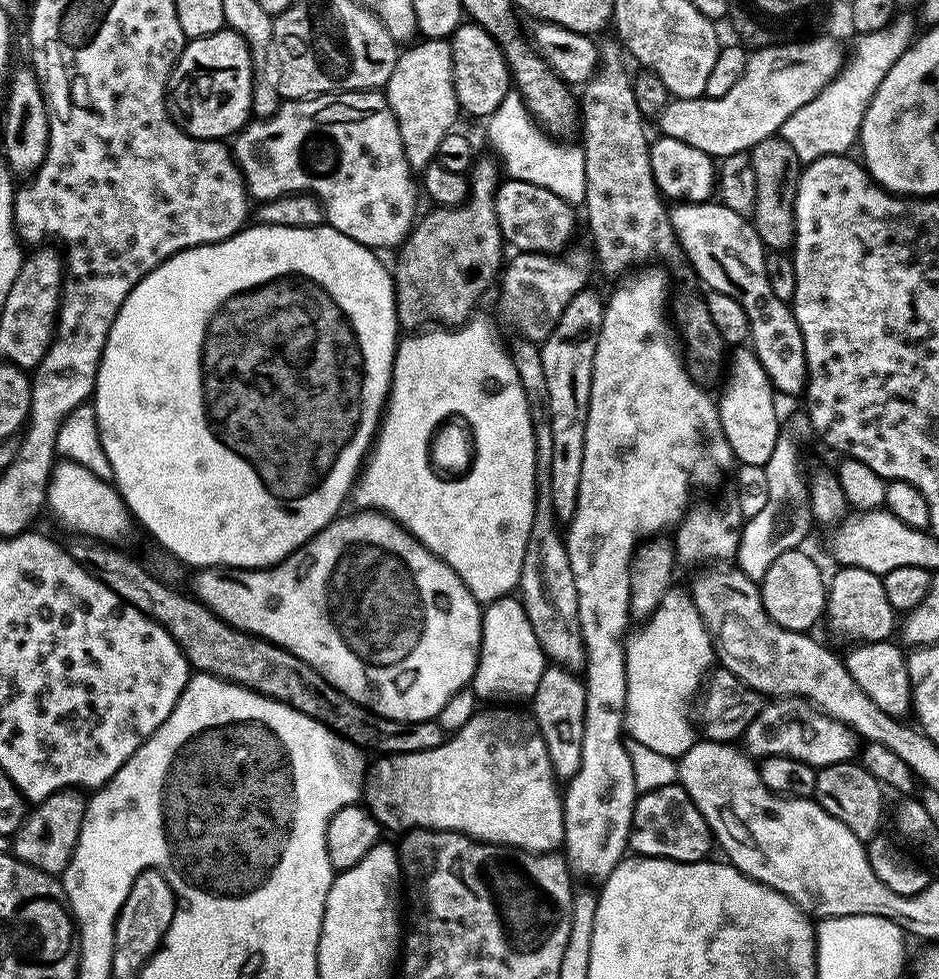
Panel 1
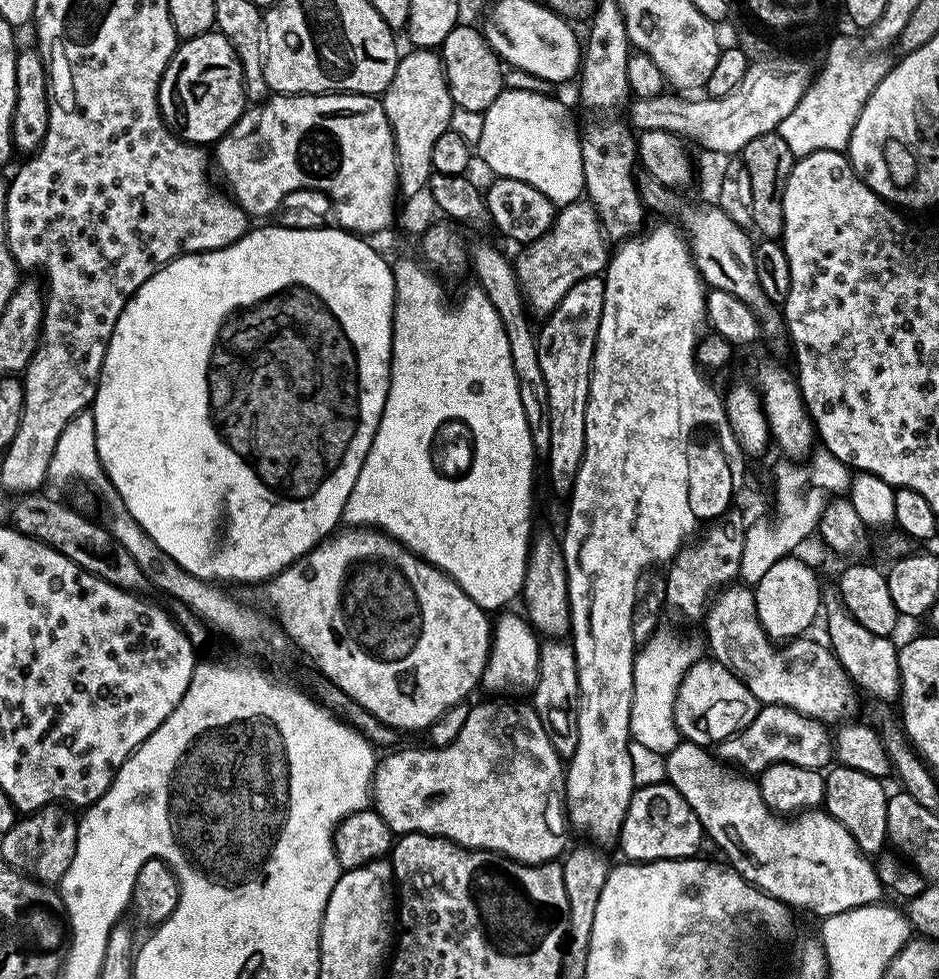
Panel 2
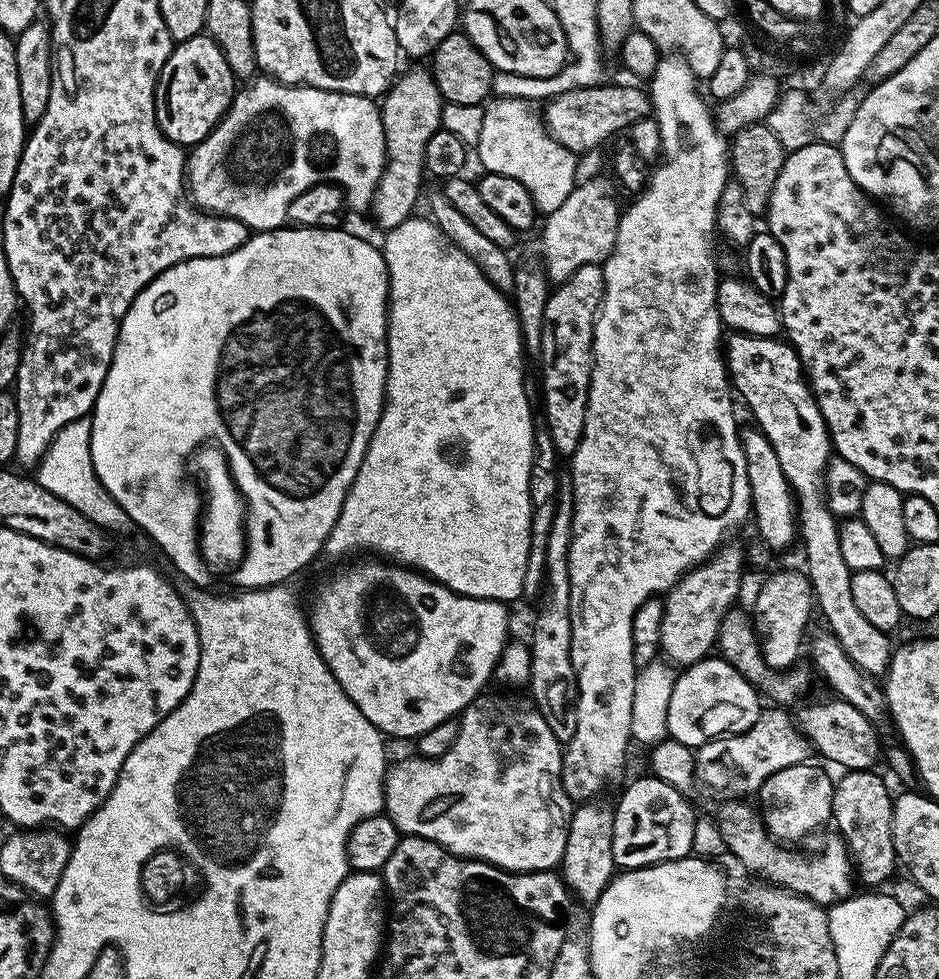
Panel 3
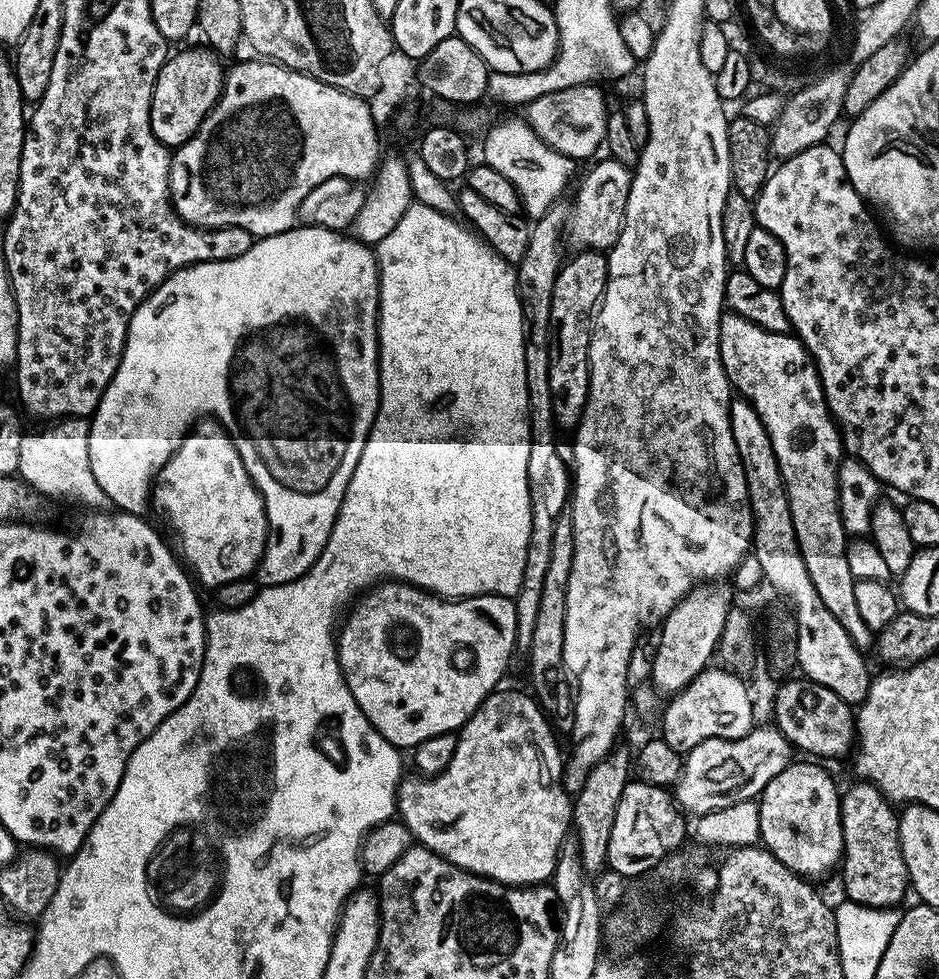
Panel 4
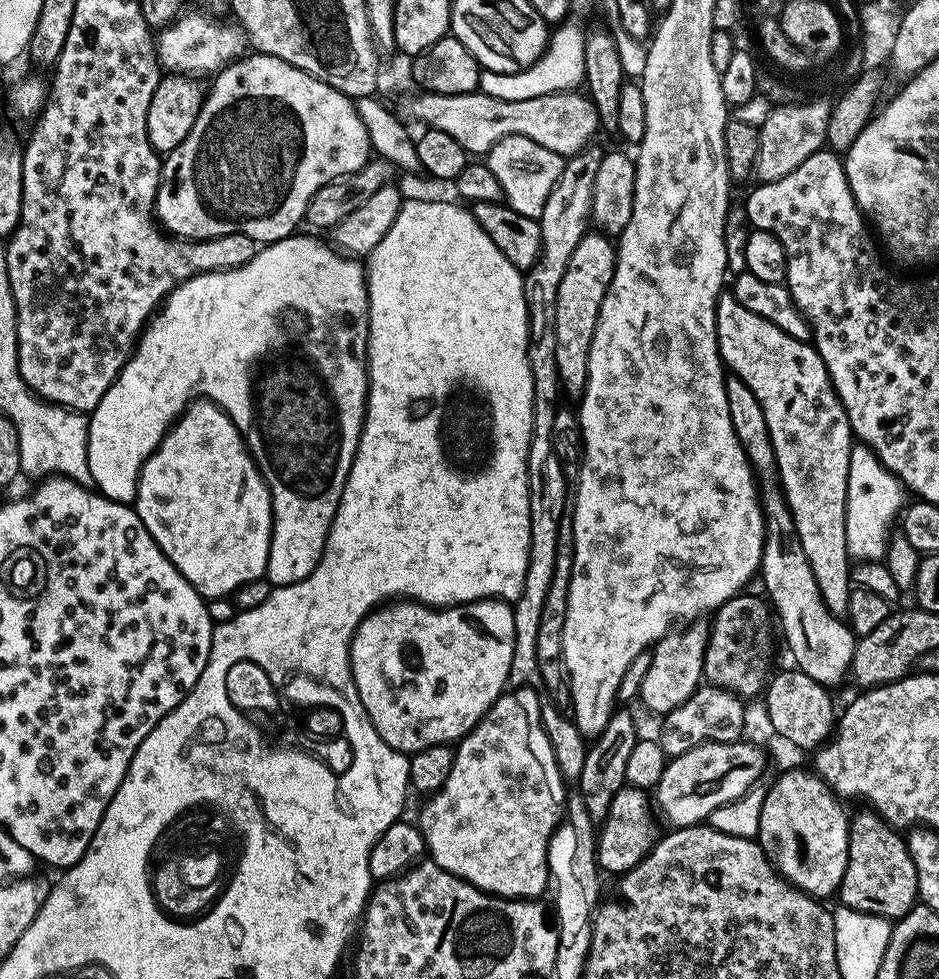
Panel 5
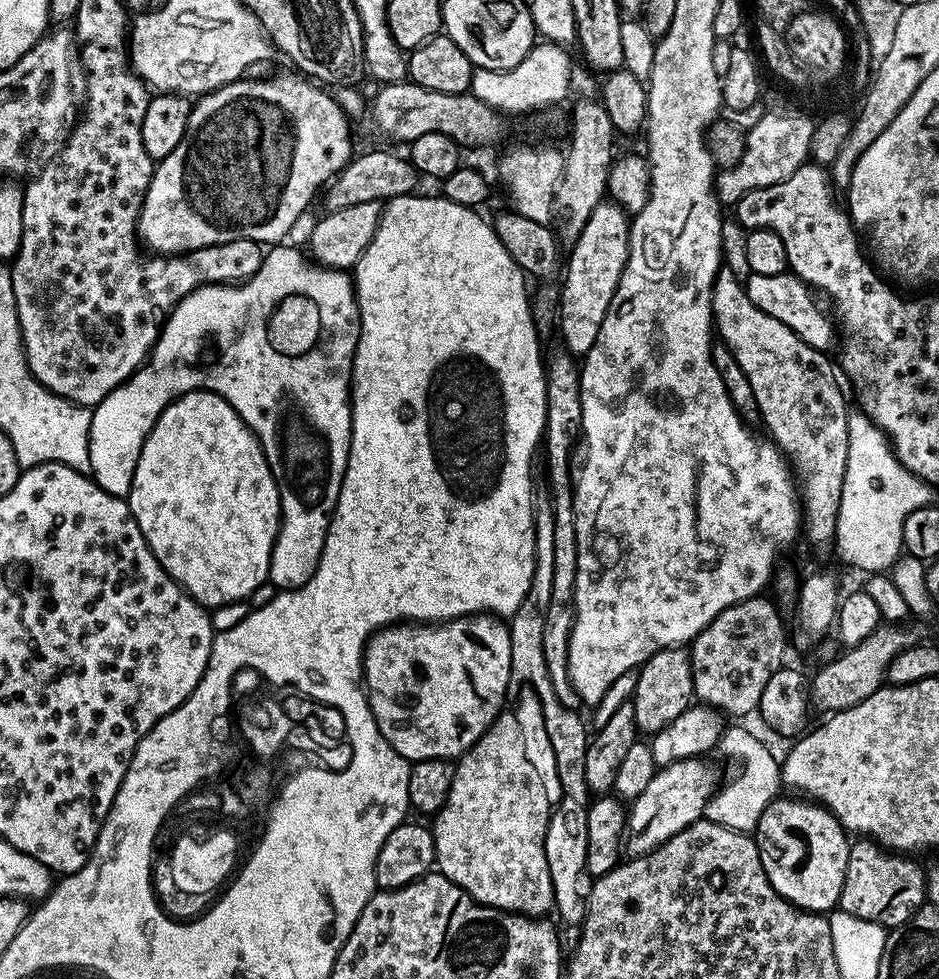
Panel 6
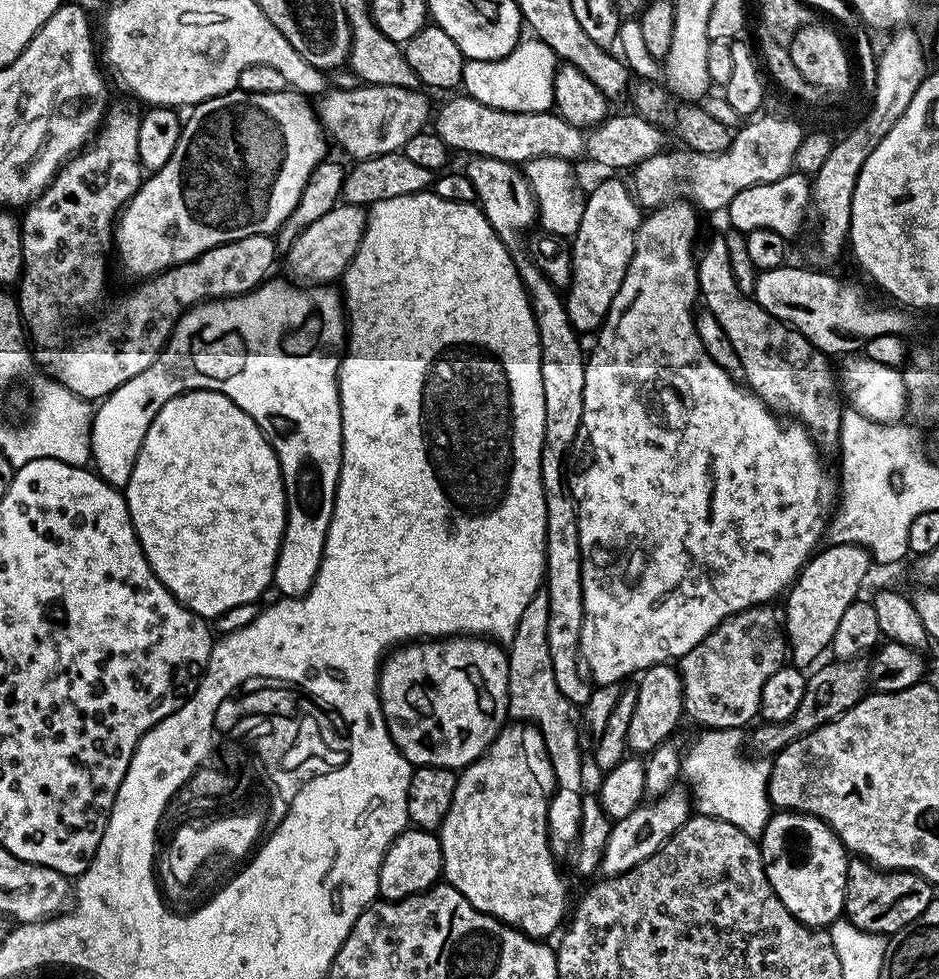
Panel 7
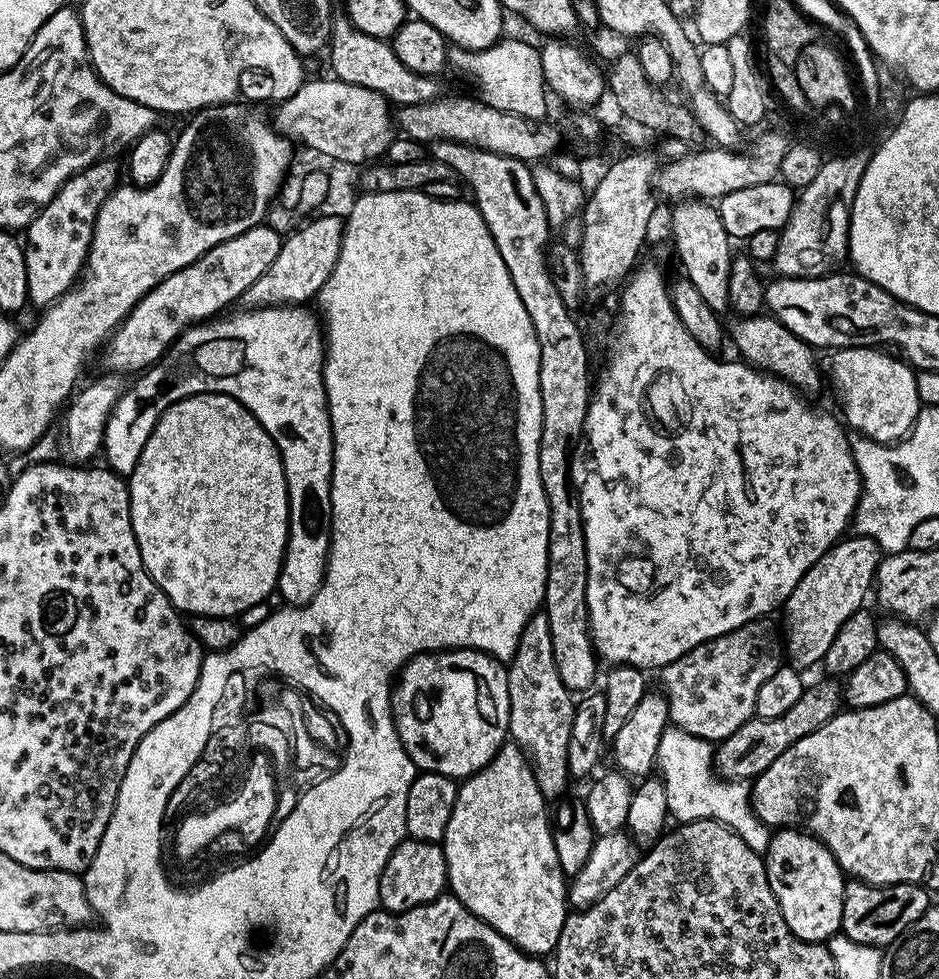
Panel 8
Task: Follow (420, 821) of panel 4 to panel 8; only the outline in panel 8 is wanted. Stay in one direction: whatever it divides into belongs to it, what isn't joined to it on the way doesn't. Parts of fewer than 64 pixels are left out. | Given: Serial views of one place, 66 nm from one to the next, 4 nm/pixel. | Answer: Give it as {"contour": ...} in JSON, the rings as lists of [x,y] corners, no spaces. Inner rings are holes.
{"contour":[[[505,742],[498,754],[482,770],[478,770],[474,775],[467,777],[456,789],[456,801],[454,802],[454,814],[450,814],[450,822],[446,822],[446,834],[442,841],[446,866],[448,867],[448,888],[451,895],[454,895],[472,911],[482,922],[486,922],[498,934],[502,934],[517,948],[528,953],[529,956],[544,958],[555,953],[556,943],[562,934],[564,919],[570,915],[570,905],[568,902],[568,889],[566,887],[566,877],[564,871],[560,868],[558,854],[556,853],[556,838],[554,835],[553,825],[550,823],[549,805],[544,805],[545,789],[538,786],[536,776],[532,772],[531,763],[524,751],[517,744]]]}

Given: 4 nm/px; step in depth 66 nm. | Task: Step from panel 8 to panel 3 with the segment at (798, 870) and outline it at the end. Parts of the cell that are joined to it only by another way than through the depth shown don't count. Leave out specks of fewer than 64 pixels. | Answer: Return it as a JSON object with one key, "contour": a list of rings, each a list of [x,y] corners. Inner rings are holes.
{"contour":[[[813,762],[786,766],[786,770],[778,770],[778,774],[770,774],[758,793],[758,812],[764,826],[775,840],[788,846],[799,845],[799,840],[816,832],[832,818],[833,777],[828,777]]]}

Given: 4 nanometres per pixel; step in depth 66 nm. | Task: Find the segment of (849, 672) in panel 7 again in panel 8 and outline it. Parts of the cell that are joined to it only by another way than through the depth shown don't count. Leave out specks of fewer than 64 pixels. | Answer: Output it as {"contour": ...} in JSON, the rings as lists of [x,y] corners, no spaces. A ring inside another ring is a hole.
{"contour":[[[823,678],[816,685],[805,687],[802,698],[786,710],[786,714],[778,714],[778,718],[764,720],[760,716],[753,716],[734,734],[730,734],[726,739],[719,741],[714,752],[714,767],[726,780],[751,781],[760,776],[772,765],[777,758],[782,758],[794,742],[806,738],[814,730],[818,730],[831,718],[841,711],[842,708],[842,688],[835,679]]]}

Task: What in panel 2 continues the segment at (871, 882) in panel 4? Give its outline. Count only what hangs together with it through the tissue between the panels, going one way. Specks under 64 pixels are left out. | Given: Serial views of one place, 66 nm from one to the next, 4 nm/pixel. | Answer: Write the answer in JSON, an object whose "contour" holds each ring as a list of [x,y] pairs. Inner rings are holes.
{"contour":[[[843,766],[833,767],[824,776],[823,807],[835,820],[842,822],[846,830],[850,830],[856,845],[866,854],[883,853],[889,843],[886,806],[890,792],[889,789],[884,789],[884,783],[881,777],[862,774],[862,770]]]}

